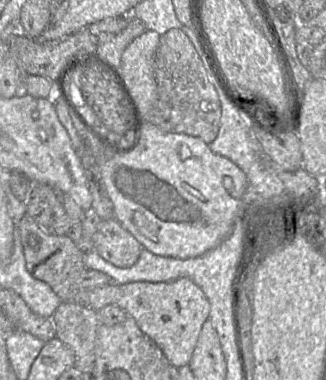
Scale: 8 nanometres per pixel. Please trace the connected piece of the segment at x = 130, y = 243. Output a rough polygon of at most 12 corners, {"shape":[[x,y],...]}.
{"shape":[[115,218],[100,221],[92,248],[121,268],[143,249]]}

